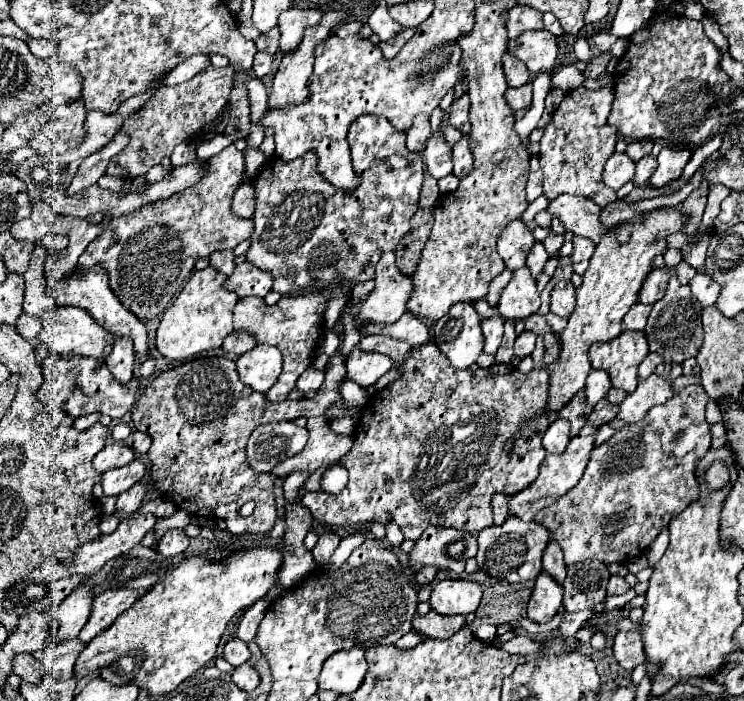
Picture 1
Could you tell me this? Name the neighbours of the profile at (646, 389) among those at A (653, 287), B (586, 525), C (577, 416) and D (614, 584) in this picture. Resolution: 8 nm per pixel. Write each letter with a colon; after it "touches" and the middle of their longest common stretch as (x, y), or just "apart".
A: apart
B: touches (651, 407)
C: apart
D: apart

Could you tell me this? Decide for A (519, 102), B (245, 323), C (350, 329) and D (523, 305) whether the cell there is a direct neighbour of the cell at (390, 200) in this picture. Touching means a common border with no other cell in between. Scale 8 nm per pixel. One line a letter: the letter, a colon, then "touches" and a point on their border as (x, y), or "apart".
A: apart
B: touches (303, 293)
C: apart
D: apart

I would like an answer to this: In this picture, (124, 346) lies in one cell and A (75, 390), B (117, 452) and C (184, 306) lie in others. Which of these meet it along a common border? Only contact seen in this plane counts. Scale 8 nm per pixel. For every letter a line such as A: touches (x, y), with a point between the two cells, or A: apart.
A: touches (113, 376)
B: apart
C: apart

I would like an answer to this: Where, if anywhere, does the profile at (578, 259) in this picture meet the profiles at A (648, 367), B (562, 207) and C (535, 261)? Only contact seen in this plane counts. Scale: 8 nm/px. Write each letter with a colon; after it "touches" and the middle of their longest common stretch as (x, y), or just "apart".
A: apart
B: touches (586, 238)
C: apart

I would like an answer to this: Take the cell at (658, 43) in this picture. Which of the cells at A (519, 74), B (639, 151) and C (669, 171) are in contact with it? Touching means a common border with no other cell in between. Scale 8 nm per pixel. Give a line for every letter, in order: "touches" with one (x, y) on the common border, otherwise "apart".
A: apart
B: touches (641, 140)
C: touches (676, 148)

